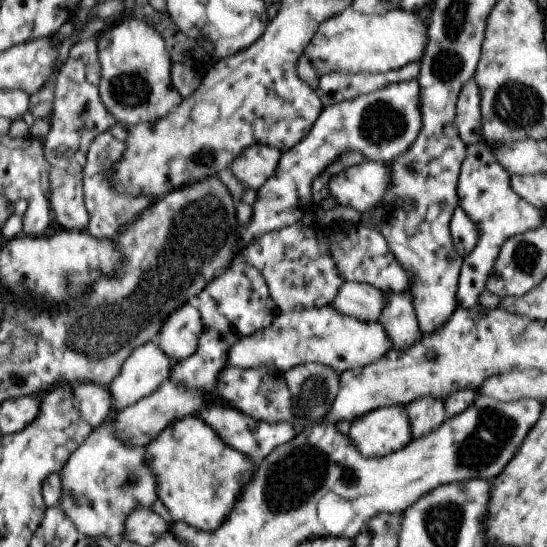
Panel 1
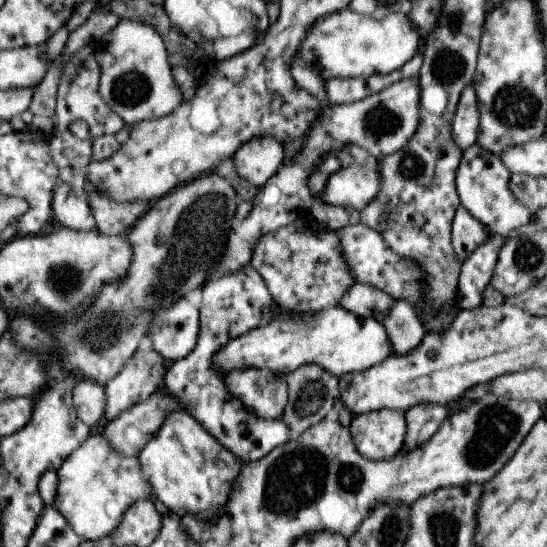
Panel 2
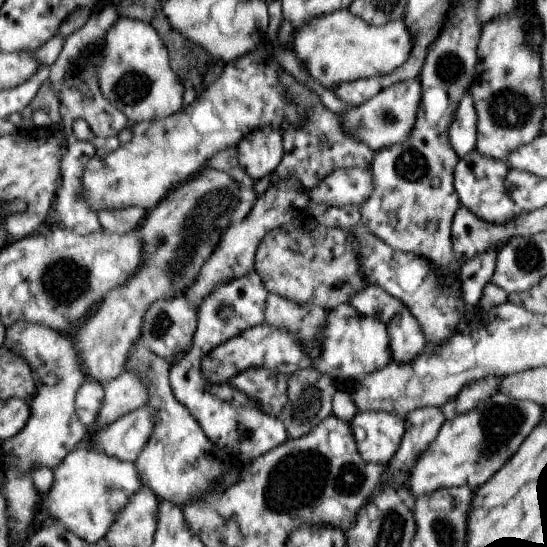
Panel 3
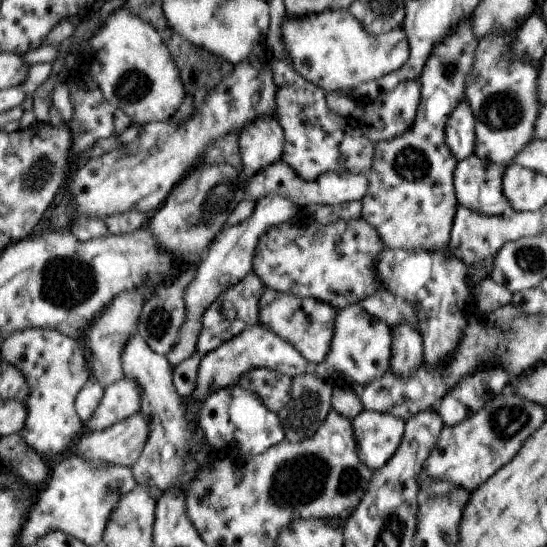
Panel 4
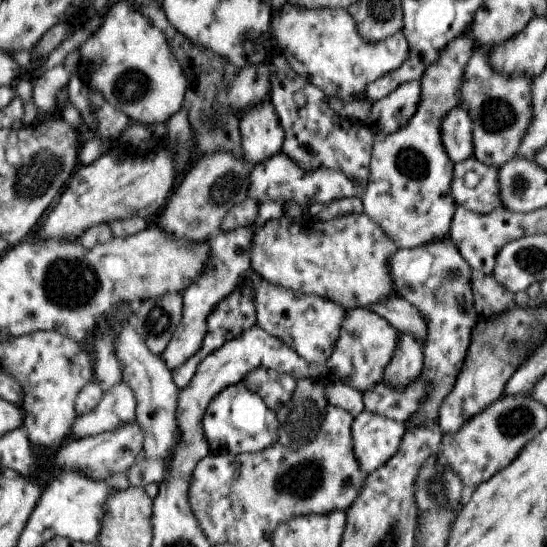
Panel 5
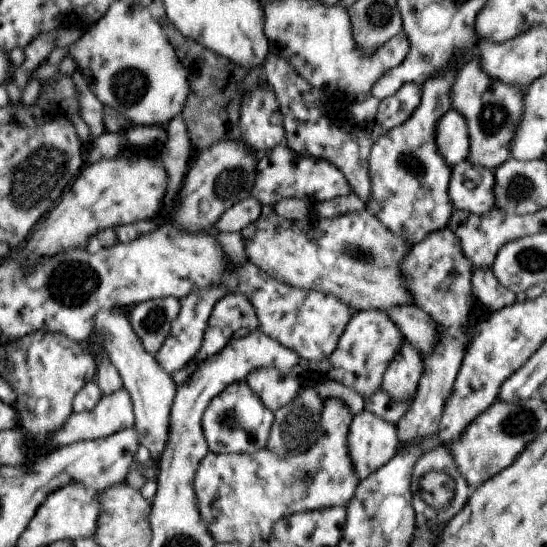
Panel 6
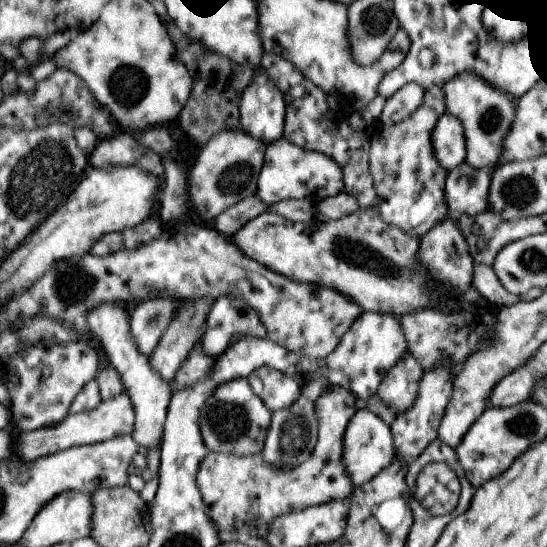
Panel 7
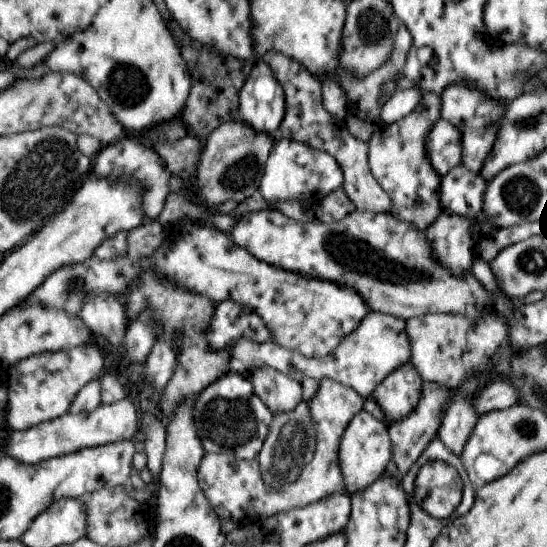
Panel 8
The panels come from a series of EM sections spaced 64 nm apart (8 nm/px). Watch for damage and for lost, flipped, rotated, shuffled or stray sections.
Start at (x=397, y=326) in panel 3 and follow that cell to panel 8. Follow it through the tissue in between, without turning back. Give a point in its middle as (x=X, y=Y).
(x=397, y=395)

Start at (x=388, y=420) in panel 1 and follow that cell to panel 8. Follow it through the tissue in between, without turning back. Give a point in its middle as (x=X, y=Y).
(x=364, y=451)

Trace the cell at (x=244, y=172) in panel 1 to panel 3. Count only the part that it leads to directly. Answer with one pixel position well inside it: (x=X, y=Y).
(x=259, y=153)

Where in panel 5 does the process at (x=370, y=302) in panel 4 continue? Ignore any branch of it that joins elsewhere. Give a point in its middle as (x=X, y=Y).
(x=397, y=311)

